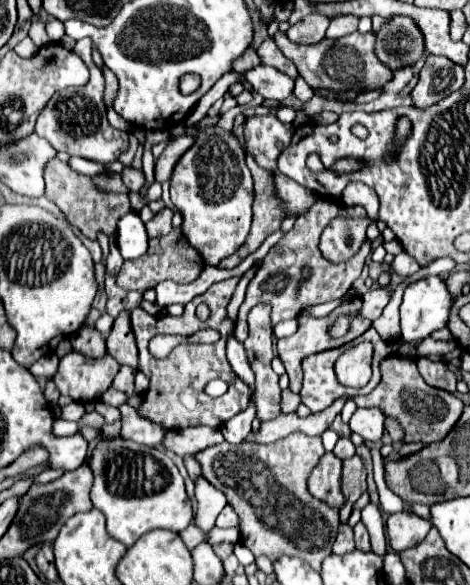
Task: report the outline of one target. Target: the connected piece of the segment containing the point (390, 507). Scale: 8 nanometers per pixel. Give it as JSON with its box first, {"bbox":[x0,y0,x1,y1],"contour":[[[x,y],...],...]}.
{"bbox":[371,448,404,514],"contour":[[[373,448],[371,449],[371,455],[373,458],[374,481],[380,499],[381,510],[388,514],[402,511],[404,502],[399,496],[394,494],[386,484],[380,451]]]}

